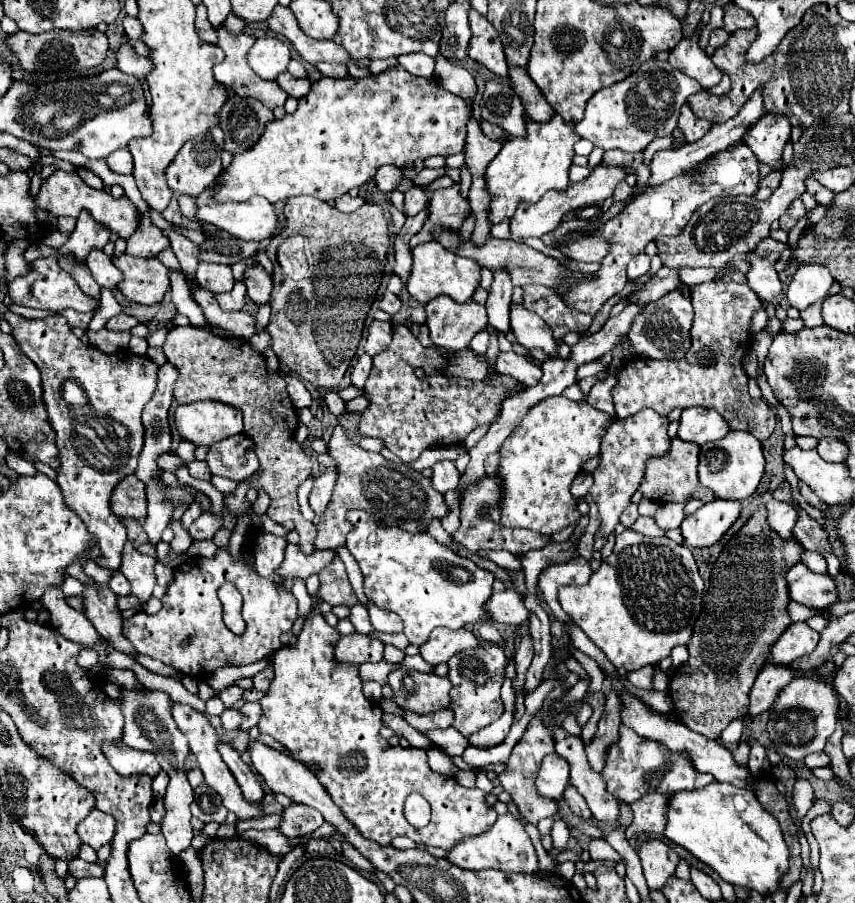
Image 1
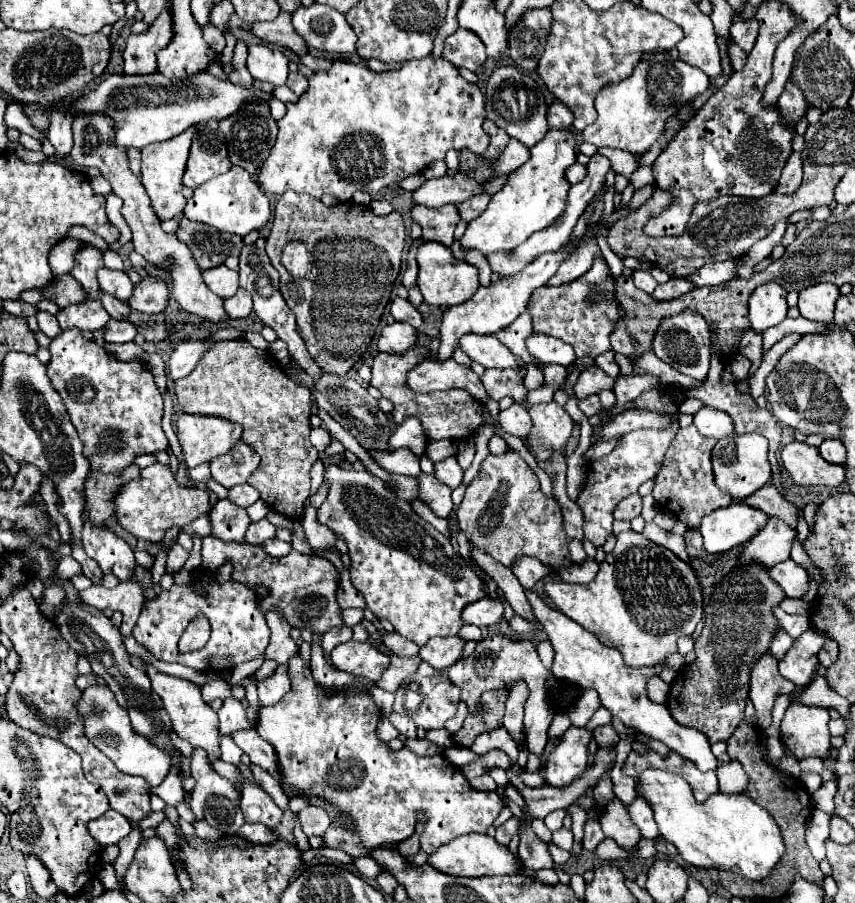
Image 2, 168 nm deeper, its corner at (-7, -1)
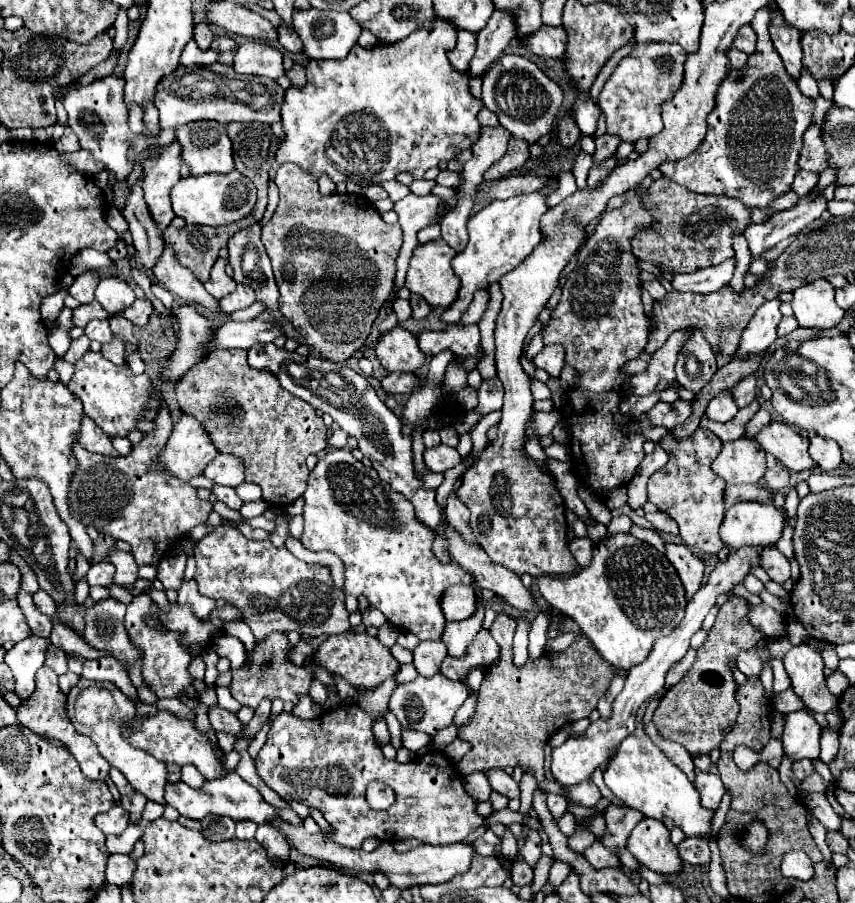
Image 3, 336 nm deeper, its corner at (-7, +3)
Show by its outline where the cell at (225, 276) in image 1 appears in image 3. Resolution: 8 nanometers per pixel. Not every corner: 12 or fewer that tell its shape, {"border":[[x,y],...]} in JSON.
{"border":[[224,259],[212,267],[206,291],[216,299],[230,295],[236,281],[224,273]]}

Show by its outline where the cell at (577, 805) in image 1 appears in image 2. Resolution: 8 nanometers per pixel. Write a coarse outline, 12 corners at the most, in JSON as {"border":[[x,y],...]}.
{"border":[[586,821],[584,849],[594,853],[604,833],[598,821]]}

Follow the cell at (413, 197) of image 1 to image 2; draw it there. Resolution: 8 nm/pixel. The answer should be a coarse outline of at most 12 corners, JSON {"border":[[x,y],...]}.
{"border":[[464,171],[426,181],[414,203],[440,207],[480,195],[482,183]]}

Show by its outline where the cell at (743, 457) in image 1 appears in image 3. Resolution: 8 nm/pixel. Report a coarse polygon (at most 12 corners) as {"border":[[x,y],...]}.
{"border":[[748,437],[726,441],[712,463],[726,483],[758,483],[764,451]]}

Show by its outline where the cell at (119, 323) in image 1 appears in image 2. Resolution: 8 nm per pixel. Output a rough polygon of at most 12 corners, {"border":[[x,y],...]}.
{"border":[[110,319],[106,343],[128,343],[136,337],[130,321]]}

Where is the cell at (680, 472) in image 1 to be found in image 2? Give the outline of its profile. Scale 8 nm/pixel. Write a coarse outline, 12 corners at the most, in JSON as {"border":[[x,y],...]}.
{"border":[[678,429],[652,497],[698,529],[732,503],[714,483],[716,439]]}

